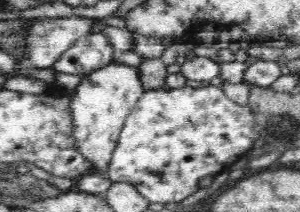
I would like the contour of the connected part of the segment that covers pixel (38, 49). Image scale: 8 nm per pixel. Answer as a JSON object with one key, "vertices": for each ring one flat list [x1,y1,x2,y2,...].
{"vertices":[[71,16,69,18,33,19,25,31,27,60,34,67,53,68,59,56,68,51,79,37,91,33,93,18]]}

